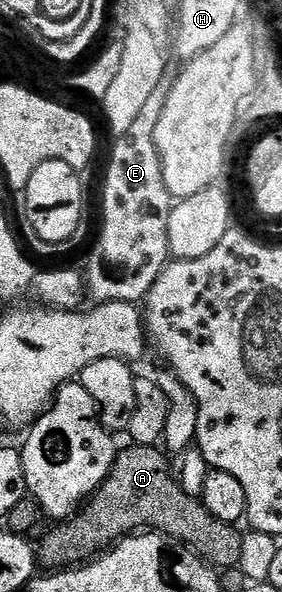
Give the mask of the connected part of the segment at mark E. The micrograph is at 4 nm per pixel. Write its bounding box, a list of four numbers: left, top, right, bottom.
[83,81,175,304]

